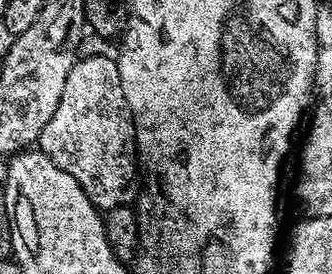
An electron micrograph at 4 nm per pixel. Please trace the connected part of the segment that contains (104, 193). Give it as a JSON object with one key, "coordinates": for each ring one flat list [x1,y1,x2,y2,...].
{"coordinates":[[93,54,74,61,55,114,43,124,39,149,67,176,75,176,97,210,108,212,136,203,139,197,137,126,127,96,123,96,119,68,112,57]]}

